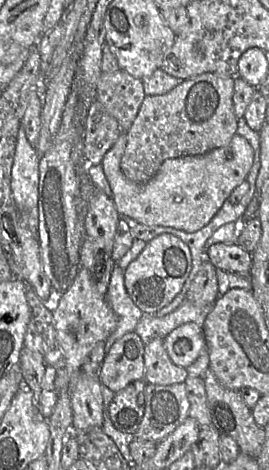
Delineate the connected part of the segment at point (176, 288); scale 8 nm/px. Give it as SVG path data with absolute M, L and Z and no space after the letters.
M163 233L150 240L124 272L127 293L144 315L155 315L181 291L192 269L189 247L177 236Z

